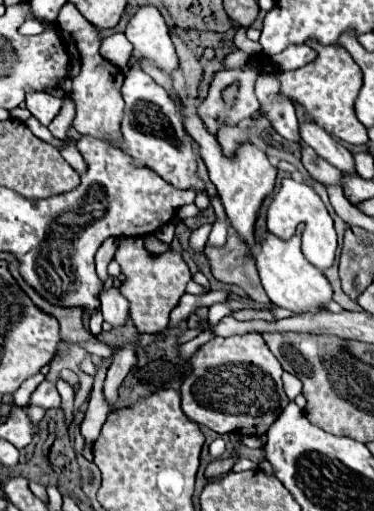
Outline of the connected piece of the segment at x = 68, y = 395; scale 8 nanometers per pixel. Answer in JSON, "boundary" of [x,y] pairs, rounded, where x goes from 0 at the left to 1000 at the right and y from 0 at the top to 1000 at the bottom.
{"boundary":[[[155,744],[150,759],[163,775],[163,795],[174,806],[174,820],[179,820],[179,840],[190,836],[190,824],[198,820],[198,773],[201,765],[193,753],[174,750],[174,746]]]}

